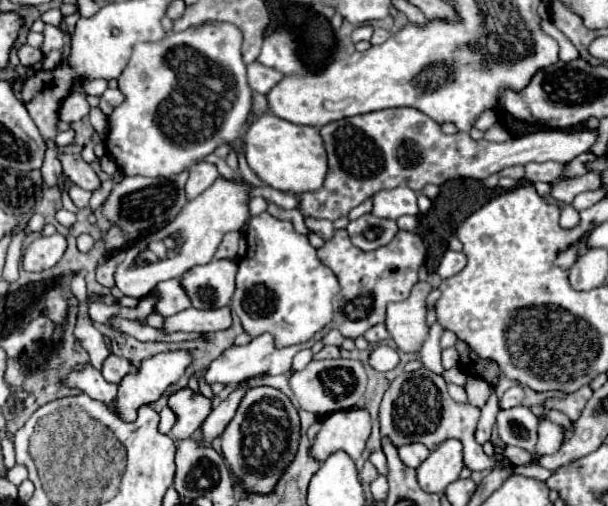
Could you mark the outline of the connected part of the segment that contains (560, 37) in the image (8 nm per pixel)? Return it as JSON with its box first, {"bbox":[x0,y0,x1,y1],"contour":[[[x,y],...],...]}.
{"bbox":[542,19,580,61],"contour":[[[544,19],[542,21],[542,29],[550,35],[550,37],[554,37],[556,41],[558,41],[558,45],[560,45],[560,59],[562,61],[572,61],[572,59],[578,59],[580,55],[578,55],[578,51],[576,51],[576,47],[570,43],[570,39],[560,31],[560,29],[556,29],[554,27],[554,23],[552,21],[548,21],[548,19]]]}

